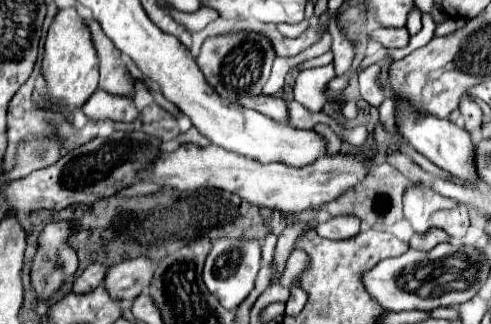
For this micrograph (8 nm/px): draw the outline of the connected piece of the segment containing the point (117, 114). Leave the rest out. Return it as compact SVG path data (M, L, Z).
M97 90L85 102L83 114L89 120L115 120L115 122L123 122L123 124L129 124L139 116L137 108L133 106L133 102L129 98L111 96L103 90Z

